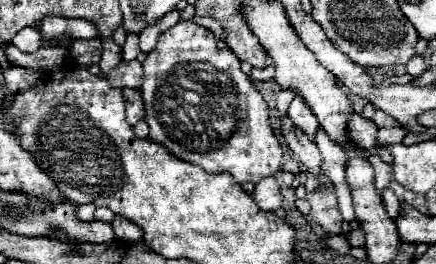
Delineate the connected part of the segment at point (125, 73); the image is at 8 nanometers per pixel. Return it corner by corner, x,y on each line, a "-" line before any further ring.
122,60
116,68
112,68
108,72
108,82
112,88
138,88
142,86
142,80
144,80
144,70
142,70
142,64
138,60
132,60
132,62
126,62

